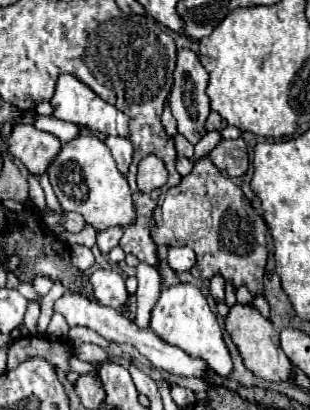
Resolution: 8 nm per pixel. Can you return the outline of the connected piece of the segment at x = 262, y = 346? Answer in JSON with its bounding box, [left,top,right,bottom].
[226,303,292,381]

